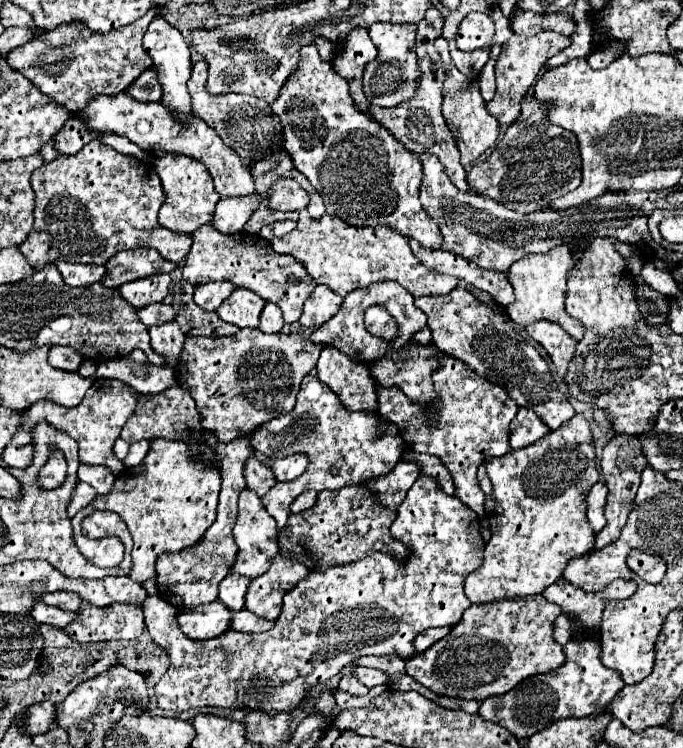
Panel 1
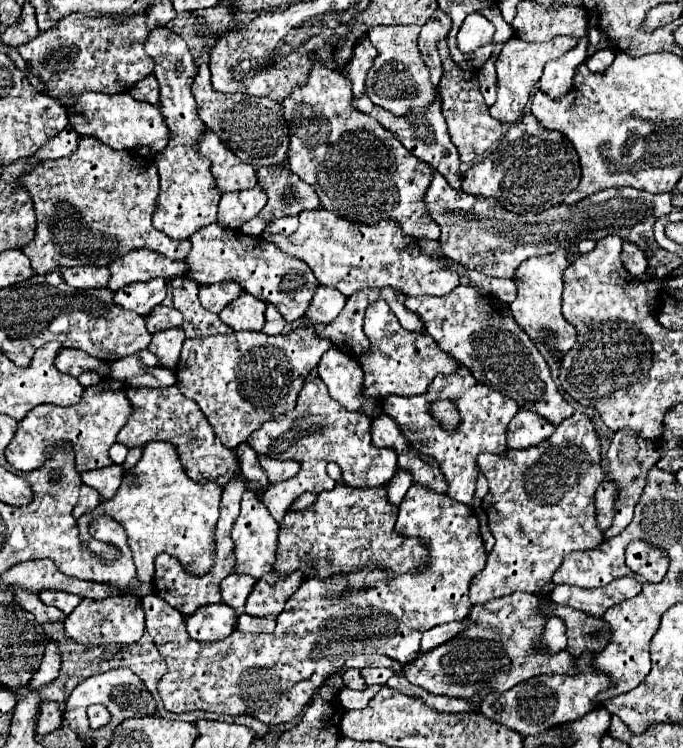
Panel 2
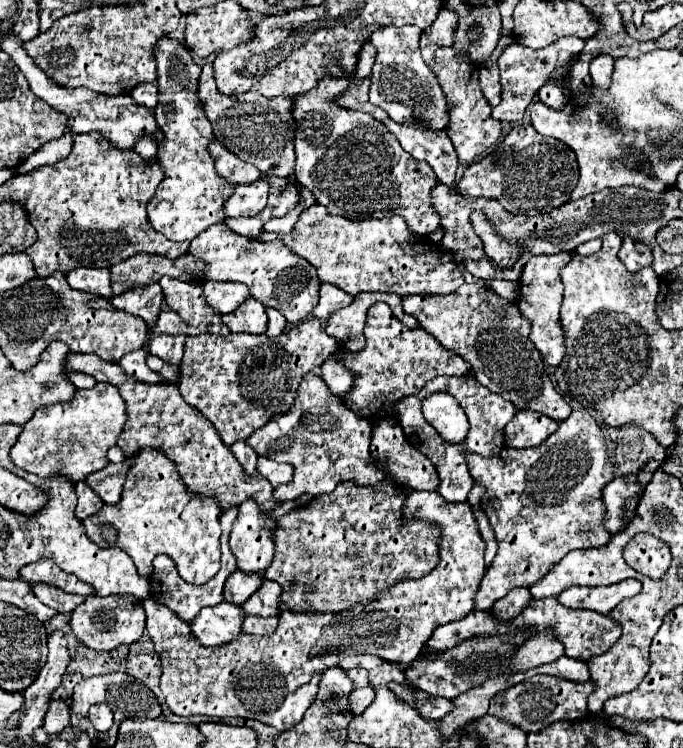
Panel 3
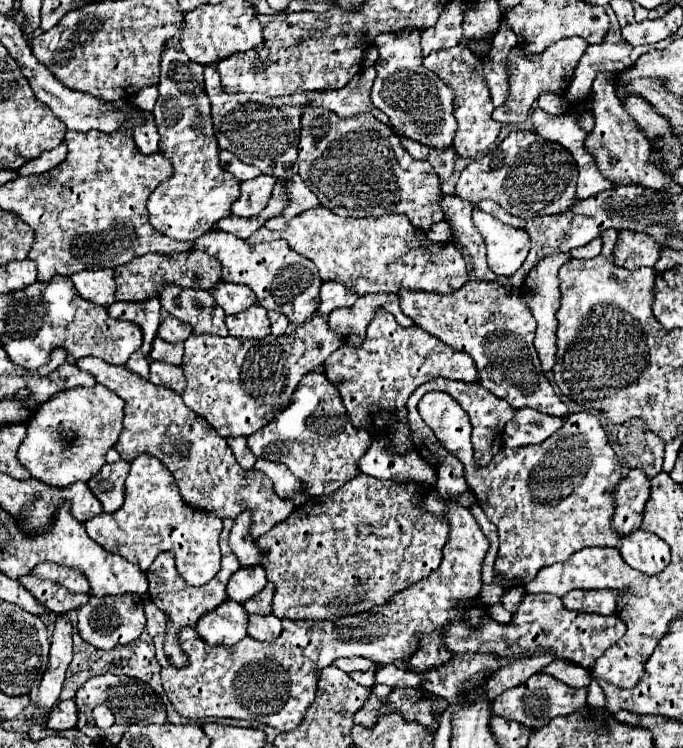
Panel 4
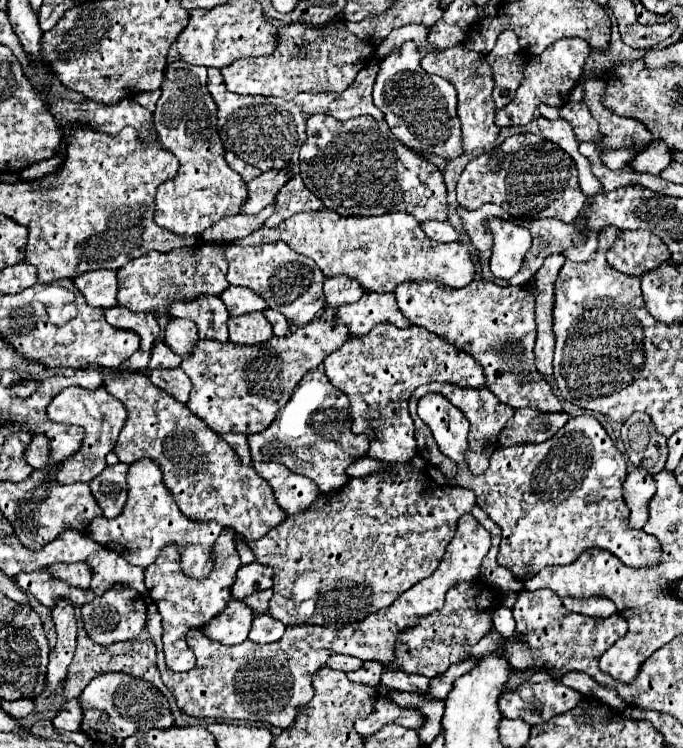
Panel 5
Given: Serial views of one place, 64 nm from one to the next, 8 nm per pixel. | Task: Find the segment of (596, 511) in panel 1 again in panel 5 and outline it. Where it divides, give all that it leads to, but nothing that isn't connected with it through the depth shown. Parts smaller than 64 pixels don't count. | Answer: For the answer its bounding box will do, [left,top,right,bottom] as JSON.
[624,468,654,528]

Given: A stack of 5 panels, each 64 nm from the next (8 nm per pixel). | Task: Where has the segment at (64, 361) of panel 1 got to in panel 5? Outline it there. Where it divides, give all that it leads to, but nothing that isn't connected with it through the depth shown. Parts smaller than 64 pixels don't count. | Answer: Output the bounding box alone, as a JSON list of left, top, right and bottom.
[96,368,286,540]

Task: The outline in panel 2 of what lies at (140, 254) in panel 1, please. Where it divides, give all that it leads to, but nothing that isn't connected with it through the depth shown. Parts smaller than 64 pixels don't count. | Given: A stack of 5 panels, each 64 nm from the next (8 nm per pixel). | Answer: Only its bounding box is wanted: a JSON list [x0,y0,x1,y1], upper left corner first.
[108,250,186,292]

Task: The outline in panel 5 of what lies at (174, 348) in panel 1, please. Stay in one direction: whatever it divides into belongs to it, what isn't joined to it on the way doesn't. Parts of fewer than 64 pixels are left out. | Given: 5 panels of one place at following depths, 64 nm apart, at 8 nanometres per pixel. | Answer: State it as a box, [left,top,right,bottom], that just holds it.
[148,342,182,370]

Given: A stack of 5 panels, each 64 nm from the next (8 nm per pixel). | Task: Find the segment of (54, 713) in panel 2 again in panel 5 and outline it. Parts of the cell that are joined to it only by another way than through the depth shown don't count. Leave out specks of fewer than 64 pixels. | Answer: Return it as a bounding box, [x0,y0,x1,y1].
[52,700,82,730]

